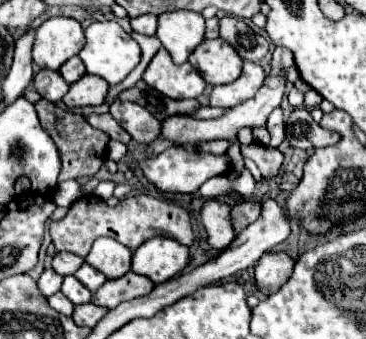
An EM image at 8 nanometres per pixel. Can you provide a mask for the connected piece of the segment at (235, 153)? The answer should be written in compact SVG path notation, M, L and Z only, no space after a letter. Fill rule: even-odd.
M275 48L273 52L273 60L271 60L271 74L265 78L265 84L259 88L259 92L255 94L255 98L231 108L231 110L225 110L225 114L221 118L215 118L215 120L197 120L197 118L191 118L191 116L169 116L161 122L161 138L173 142L173 144L195 144L195 142L205 142L205 140L227 140L231 142L229 146L229 160L231 160L231 172L227 172L225 176L227 178L239 178L241 170L245 168L243 166L243 156L239 152L239 140L237 140L237 130L243 128L243 126L249 126L249 128L261 128L267 124L267 116L281 104L283 96L285 96L285 84L287 84L287 70L295 66L295 60L293 60L293 52L287 50L287 48Z

